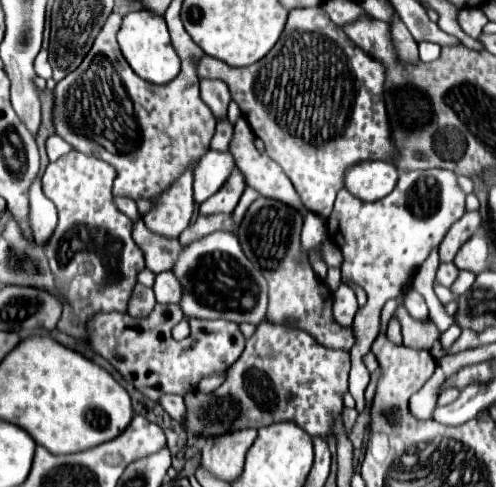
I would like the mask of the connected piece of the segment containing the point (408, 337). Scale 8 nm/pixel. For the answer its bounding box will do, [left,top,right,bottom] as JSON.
[396,308,438,348]

